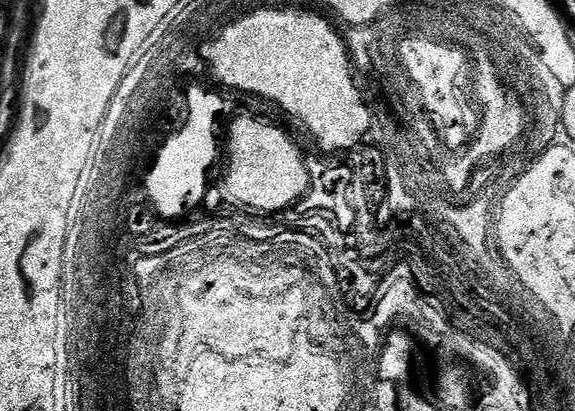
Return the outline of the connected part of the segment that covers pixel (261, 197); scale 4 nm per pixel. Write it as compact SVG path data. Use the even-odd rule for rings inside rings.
M236 116L229 124L229 135L227 138L229 146L229 163L223 177L223 187L229 199L234 204L275 215L296 206L308 193L310 188L310 176L307 169L304 154L301 155L292 139L276 124L263 119L253 117L243 119Z

